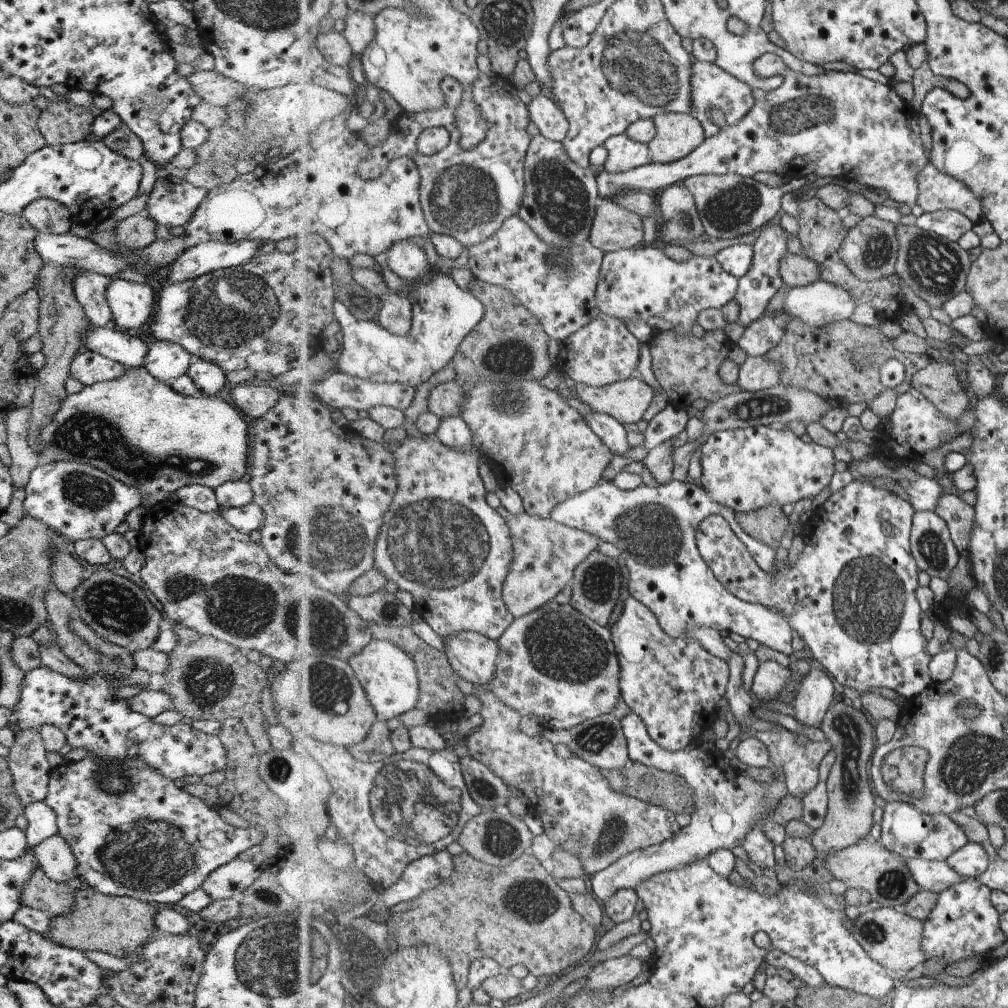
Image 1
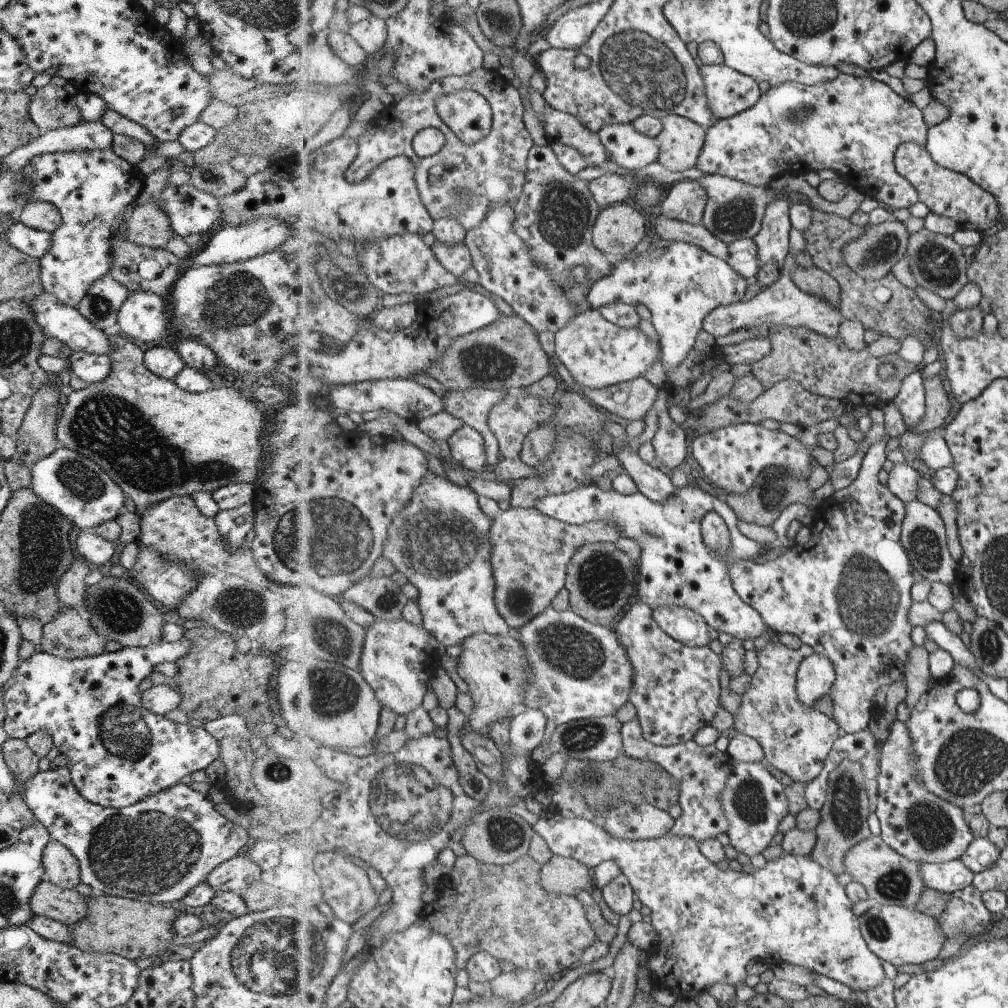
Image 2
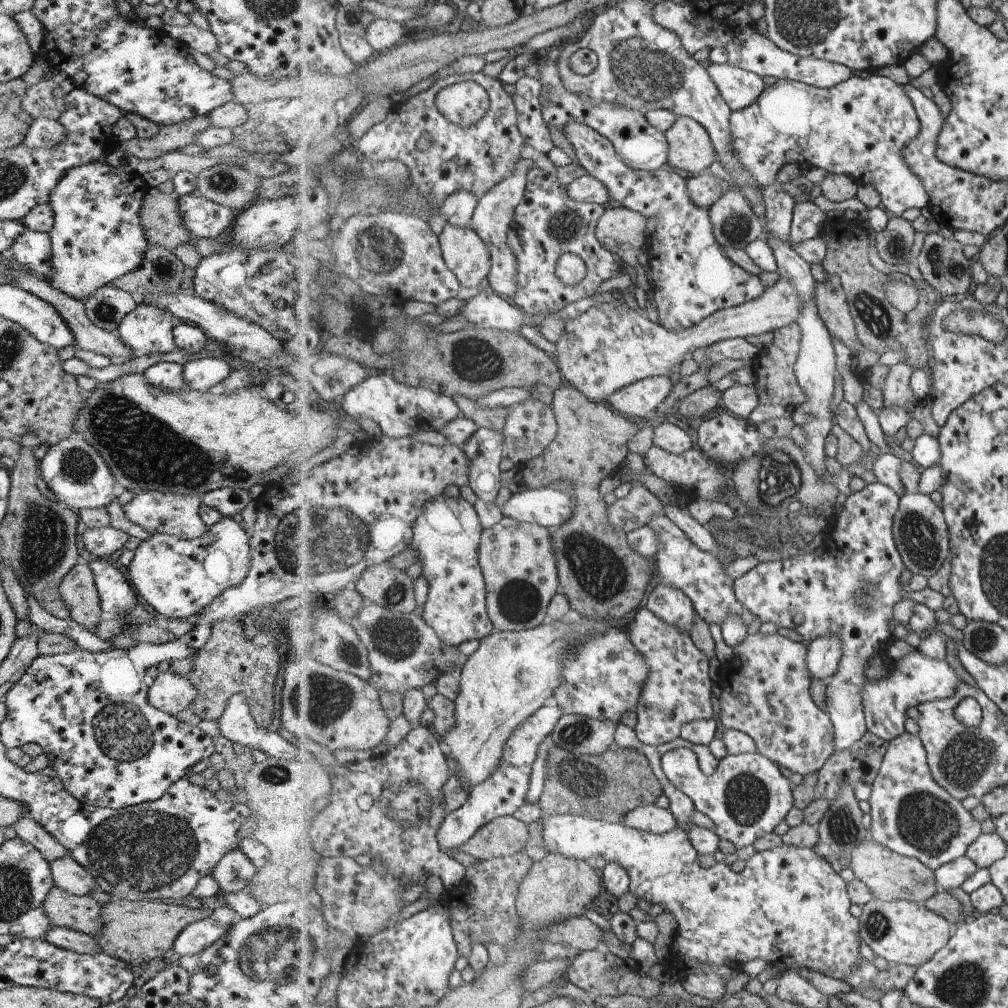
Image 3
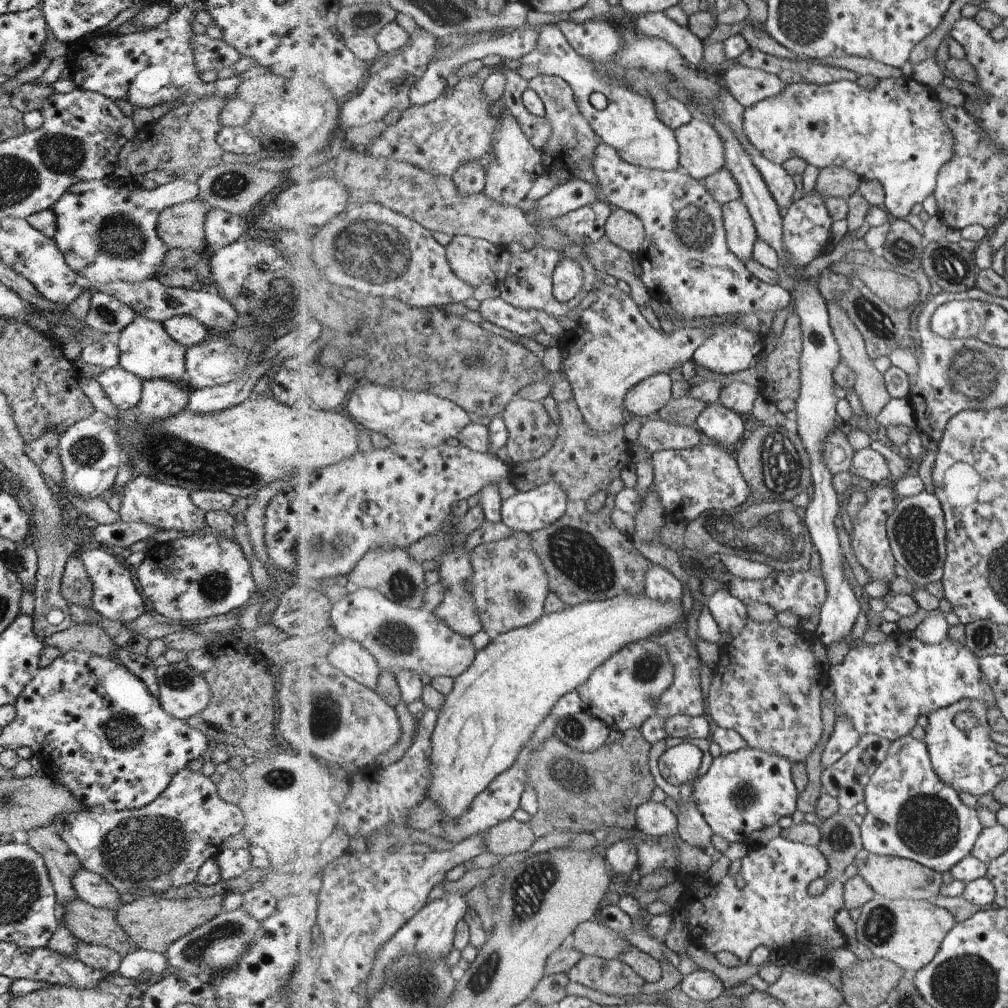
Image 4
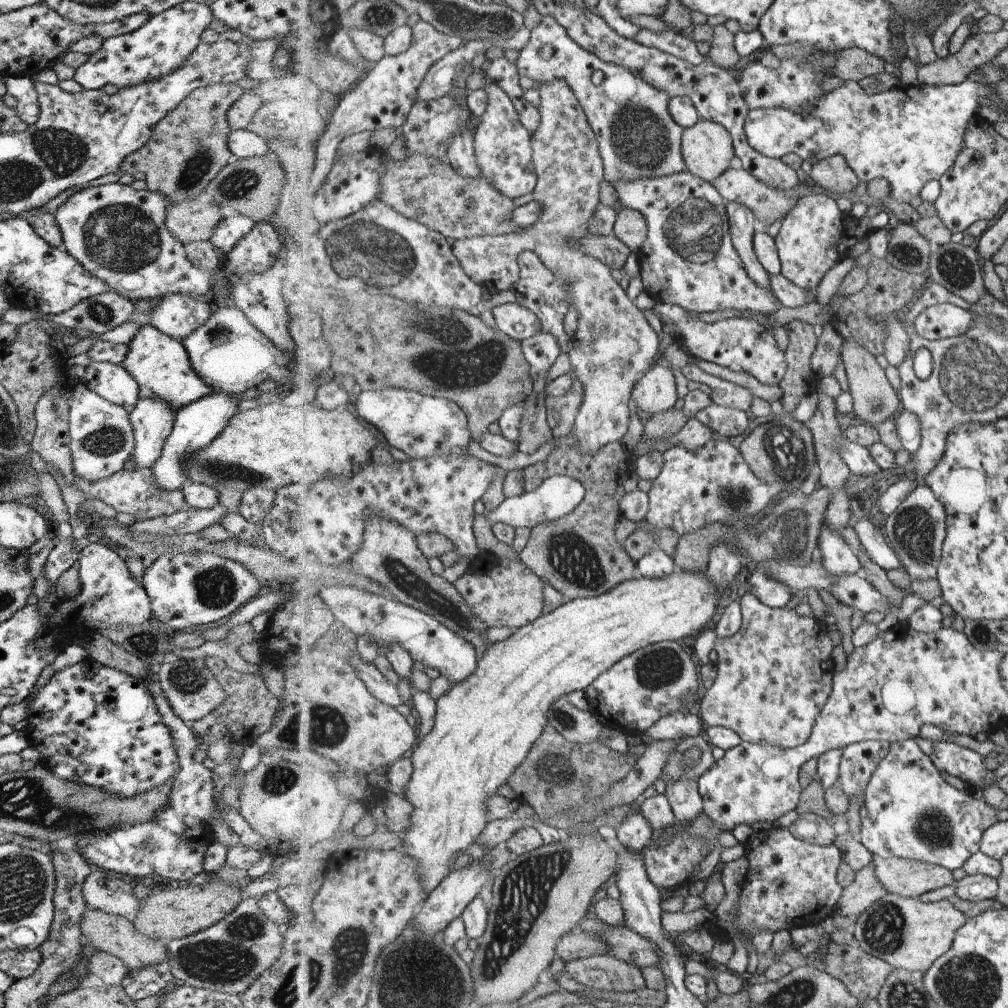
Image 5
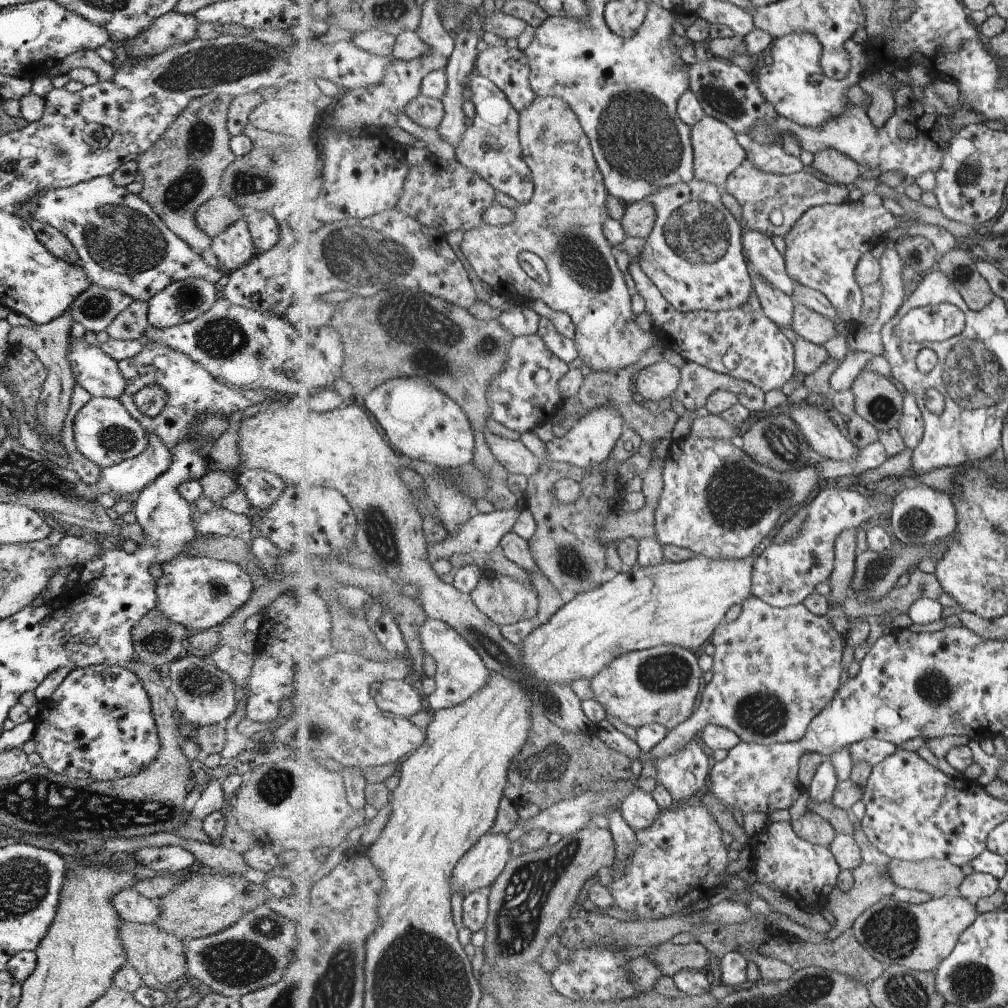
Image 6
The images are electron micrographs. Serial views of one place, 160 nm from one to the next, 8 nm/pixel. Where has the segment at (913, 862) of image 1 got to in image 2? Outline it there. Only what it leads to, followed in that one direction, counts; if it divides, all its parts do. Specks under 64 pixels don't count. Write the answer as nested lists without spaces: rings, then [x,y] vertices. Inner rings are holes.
[[[961,859],[939,863],[922,863],[922,877],[930,889],[952,895],[974,884],[976,875]]]

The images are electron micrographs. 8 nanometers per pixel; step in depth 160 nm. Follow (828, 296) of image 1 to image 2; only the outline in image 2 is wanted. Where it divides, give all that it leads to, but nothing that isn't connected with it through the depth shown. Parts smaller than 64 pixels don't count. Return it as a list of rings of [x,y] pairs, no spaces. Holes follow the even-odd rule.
[[[793,227],[789,232],[789,256],[783,262],[781,278],[769,288],[761,290],[750,301],[721,305],[710,312],[704,320],[704,330],[712,334],[715,338],[725,336],[739,330],[755,325],[765,324],[768,327],[773,325],[790,327],[807,327],[827,338],[835,338],[839,334],[839,324],[843,320],[843,312],[833,303],[821,298],[819,295],[812,295],[801,290],[792,279],[792,270],[797,267],[794,256],[806,249],[806,238],[804,232]]]

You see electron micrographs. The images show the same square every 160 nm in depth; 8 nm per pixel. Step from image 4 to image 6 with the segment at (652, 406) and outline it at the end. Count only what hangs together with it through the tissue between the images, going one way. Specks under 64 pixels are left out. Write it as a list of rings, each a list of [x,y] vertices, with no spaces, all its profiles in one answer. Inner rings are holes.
[[[662,359],[639,372],[634,390],[637,390],[646,402],[662,403],[676,394],[679,384],[681,370]]]

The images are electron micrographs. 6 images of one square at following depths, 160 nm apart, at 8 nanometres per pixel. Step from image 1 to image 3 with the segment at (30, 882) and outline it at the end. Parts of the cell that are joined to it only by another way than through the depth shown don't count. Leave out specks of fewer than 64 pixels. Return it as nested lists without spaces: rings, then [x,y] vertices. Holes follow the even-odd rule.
[[[53,885],[42,900],[50,925],[95,936],[101,926],[100,905],[89,895],[70,895]]]

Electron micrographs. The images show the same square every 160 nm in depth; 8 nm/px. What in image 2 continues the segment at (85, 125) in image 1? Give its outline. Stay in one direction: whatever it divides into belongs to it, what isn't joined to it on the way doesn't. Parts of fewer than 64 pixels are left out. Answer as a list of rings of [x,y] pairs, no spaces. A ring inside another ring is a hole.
[[[51,83],[39,87],[30,97],[27,112],[40,134],[83,122],[71,93],[67,98],[61,98]]]

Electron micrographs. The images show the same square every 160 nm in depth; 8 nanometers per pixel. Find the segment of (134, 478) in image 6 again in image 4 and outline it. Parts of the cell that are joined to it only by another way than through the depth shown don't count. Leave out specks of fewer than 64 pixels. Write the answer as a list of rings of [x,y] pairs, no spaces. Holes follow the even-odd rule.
[[[162,378],[141,380],[141,390],[136,405],[138,423],[154,423],[179,412],[188,403],[190,391],[181,383]]]

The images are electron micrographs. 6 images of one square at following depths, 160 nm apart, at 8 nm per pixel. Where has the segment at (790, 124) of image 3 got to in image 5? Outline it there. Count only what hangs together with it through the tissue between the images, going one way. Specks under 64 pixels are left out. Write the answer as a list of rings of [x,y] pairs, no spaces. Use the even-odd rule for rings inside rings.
[[[969,80],[958,85],[940,87],[905,86],[901,83],[899,87],[869,95],[857,81],[844,81],[841,86],[821,95],[814,106],[809,105],[809,113],[783,107],[750,109],[750,115],[746,120],[746,133],[750,143],[759,152],[776,159],[794,152],[802,160],[816,165],[835,155],[846,156],[847,162],[861,181],[869,183],[887,180],[890,184],[889,194],[898,201],[908,203],[921,194],[927,182],[939,182],[954,166],[965,146],[966,130],[970,120],[977,114],[975,112],[979,106],[979,97],[989,96],[993,92],[993,86]]]

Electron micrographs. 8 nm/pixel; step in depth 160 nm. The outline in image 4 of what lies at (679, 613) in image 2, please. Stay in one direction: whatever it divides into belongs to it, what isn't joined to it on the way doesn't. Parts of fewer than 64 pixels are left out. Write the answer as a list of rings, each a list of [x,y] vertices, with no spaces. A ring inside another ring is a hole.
[[[653,564],[646,576],[645,594],[662,603],[680,601],[683,598],[683,584],[669,570]]]

